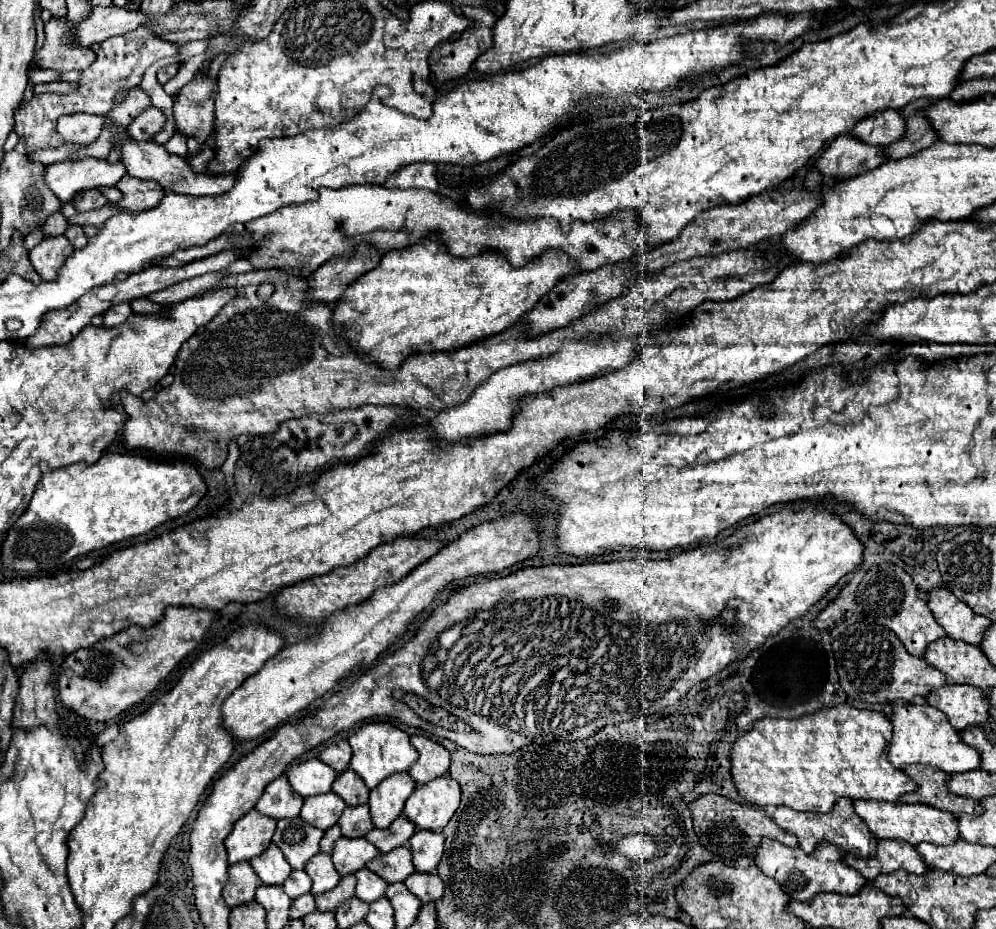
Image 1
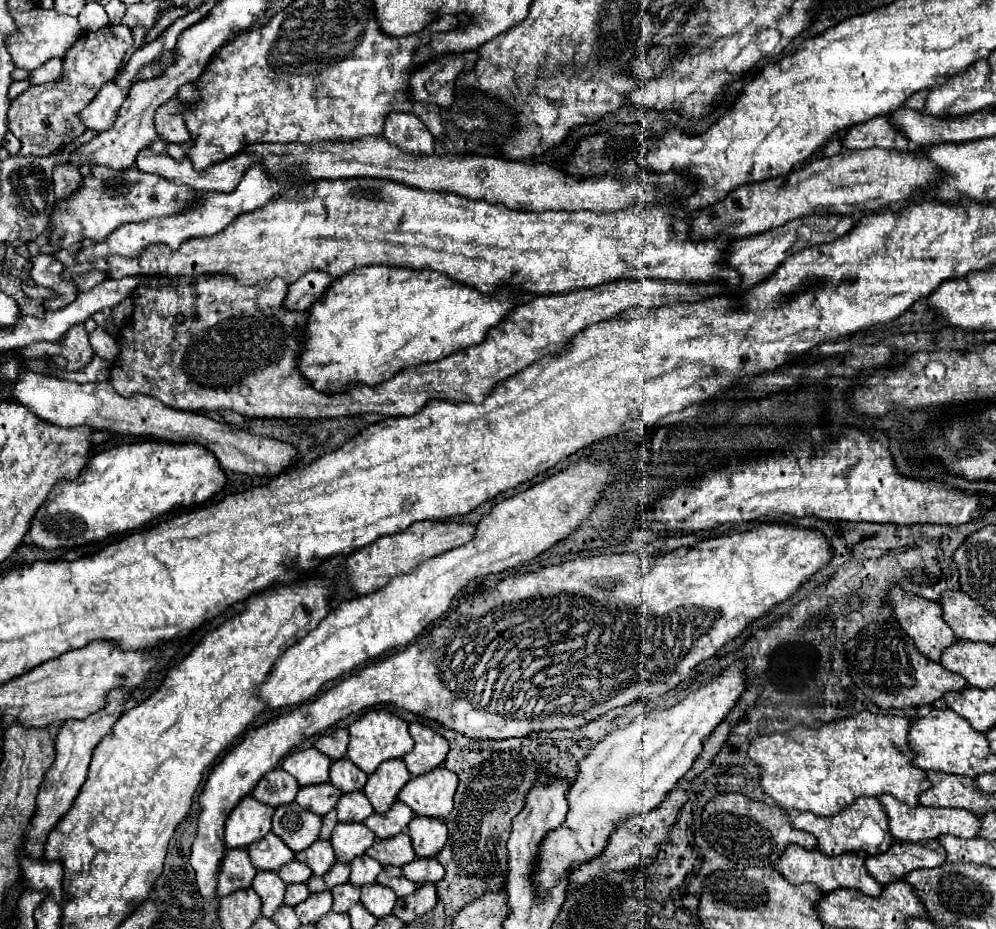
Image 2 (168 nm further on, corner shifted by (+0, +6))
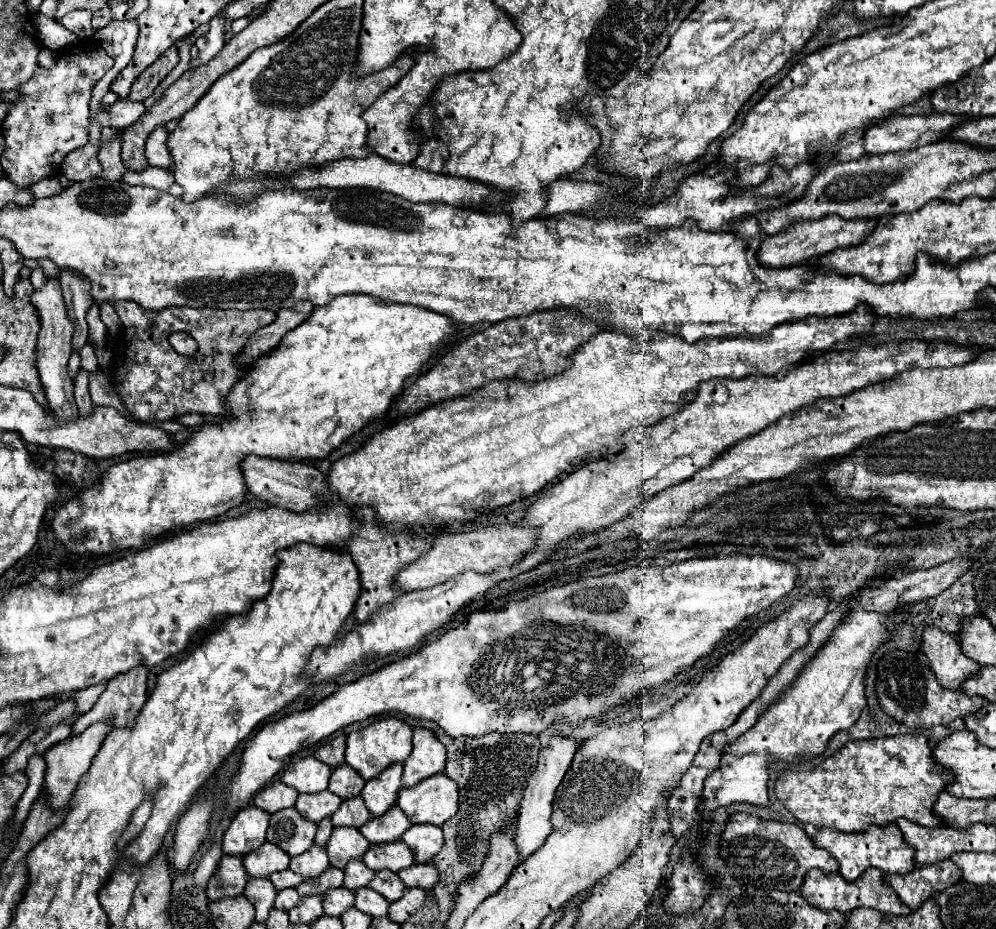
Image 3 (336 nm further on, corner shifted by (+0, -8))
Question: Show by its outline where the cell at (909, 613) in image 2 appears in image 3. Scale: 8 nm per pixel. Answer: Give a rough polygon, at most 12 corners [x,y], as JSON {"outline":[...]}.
{"outline":[[926,627],[922,653],[942,687],[960,689],[980,665],[958,639]]}

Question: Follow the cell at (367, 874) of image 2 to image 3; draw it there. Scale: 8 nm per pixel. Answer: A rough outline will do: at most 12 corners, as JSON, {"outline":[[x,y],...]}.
{"outline":[[360,859],[346,863],[344,885],[354,891],[374,877]]}

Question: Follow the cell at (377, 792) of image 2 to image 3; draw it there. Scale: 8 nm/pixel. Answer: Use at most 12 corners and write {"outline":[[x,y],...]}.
{"outline":[[402,763],[366,781],[362,799],[374,817],[396,803]]}

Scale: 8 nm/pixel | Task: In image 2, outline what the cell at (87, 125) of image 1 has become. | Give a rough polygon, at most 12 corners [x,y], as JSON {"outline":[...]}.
{"outline":[[106,83],[78,115],[86,129],[110,129],[128,91]]}

